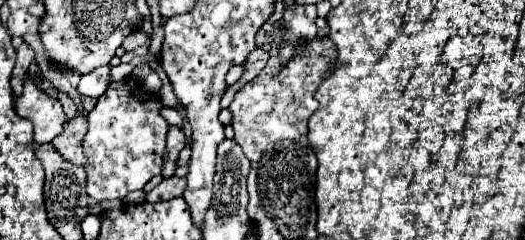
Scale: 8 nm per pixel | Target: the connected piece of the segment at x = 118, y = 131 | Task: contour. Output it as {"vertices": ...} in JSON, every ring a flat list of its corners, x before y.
{"vertices":[[127,77,111,83,99,97,93,111,85,113,89,129,83,139,87,157,87,195,95,201,123,199,127,193,143,189,151,177,161,173,169,123,161,117,161,101,149,93,141,81]]}

